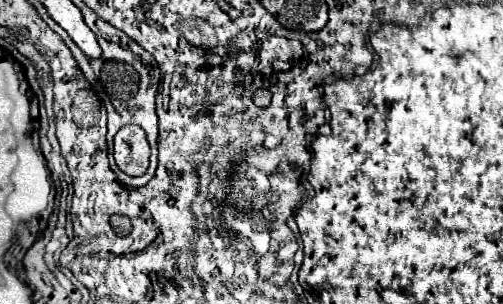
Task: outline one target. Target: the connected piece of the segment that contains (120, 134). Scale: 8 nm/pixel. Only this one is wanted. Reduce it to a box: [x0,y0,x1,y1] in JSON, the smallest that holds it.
[114,124,150,176]

